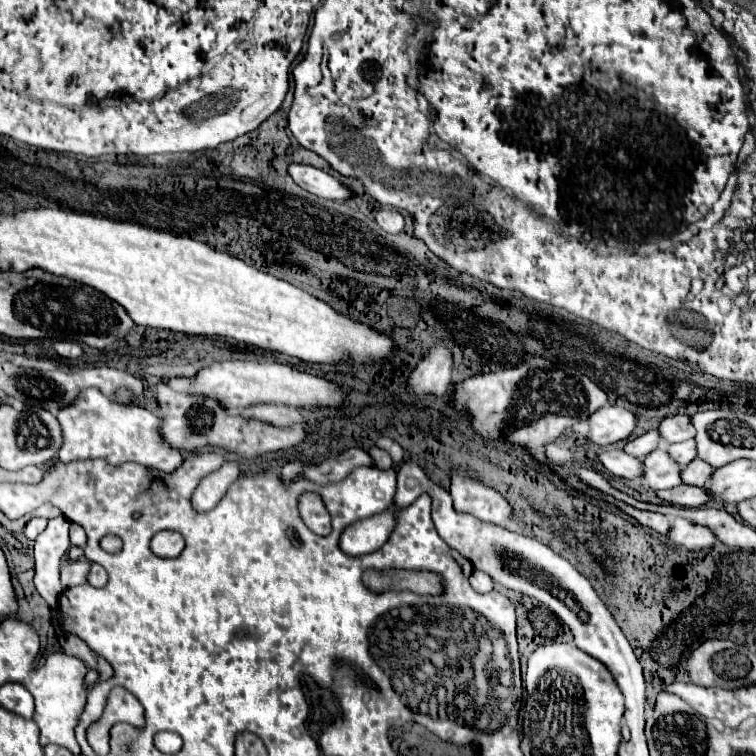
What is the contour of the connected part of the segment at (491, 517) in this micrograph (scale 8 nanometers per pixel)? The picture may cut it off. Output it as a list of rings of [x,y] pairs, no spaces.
[[[463,470],[453,472],[449,492],[455,510],[461,514],[471,514],[479,520],[493,522],[499,526],[505,526],[507,518],[511,518],[511,504],[497,490],[469,478]]]

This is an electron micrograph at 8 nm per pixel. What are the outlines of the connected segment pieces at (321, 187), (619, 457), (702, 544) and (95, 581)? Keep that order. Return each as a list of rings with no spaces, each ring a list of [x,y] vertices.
[[[291,164],[289,168],[289,176],[307,192],[319,196],[319,198],[327,198],[327,200],[345,200],[349,198],[349,190],[335,180],[333,176],[329,176],[323,170],[317,170],[309,164]]]
[[[603,450],[603,452],[599,452],[599,462],[613,476],[627,478],[627,480],[635,480],[641,476],[641,460],[629,456],[623,450]]]
[[[675,518],[673,528],[667,532],[667,540],[675,546],[683,546],[685,550],[701,550],[709,548],[715,542],[715,536],[707,528],[691,524],[683,518]]]
[[[91,564],[91,570],[89,570],[89,584],[95,586],[95,588],[101,588],[107,584],[107,572],[103,566],[99,564]]]

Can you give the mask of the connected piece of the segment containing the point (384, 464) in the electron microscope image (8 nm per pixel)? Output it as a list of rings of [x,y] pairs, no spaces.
[[[371,448],[369,454],[371,454],[371,458],[373,458],[373,466],[375,466],[375,468],[379,468],[379,470],[389,470],[389,468],[393,466],[389,454],[385,454],[383,450],[379,450],[379,448]]]

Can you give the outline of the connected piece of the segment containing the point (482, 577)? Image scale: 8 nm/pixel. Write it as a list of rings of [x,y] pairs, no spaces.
[[[473,571],[469,578],[470,584],[477,592],[491,592],[493,590],[493,586],[495,586],[495,582],[493,580],[489,580],[489,576],[487,574],[483,574],[481,571]]]

